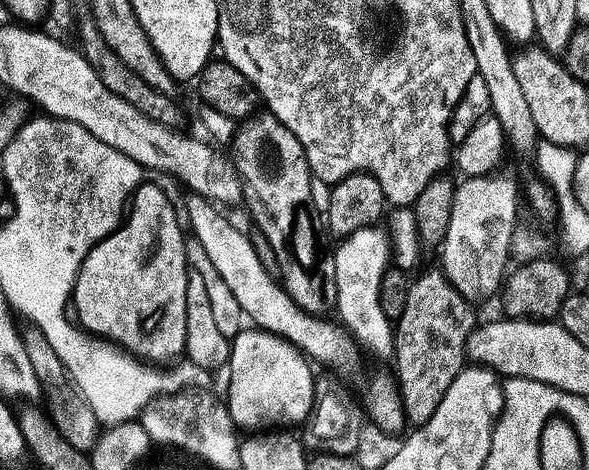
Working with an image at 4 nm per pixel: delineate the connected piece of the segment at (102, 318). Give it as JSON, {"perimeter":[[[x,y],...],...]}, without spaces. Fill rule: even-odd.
{"perimeter":[[[149,181],[142,182],[138,187],[136,195],[131,200],[131,210],[128,212],[127,218],[122,222],[113,234],[108,235],[103,242],[95,245],[95,249],[91,249],[91,253],[83,261],[81,271],[77,274],[77,283],[73,286],[72,306],[77,306],[77,315],[81,318],[80,326],[91,335],[98,339],[109,340],[120,348],[124,348],[130,355],[134,355],[137,359],[144,361],[150,365],[169,365],[172,359],[182,358],[185,355],[185,346],[187,345],[187,285],[189,284],[189,243],[185,239],[187,235],[186,228],[183,225],[182,216],[177,216],[177,211],[173,208],[173,203],[169,200],[169,195],[161,187]]]}

